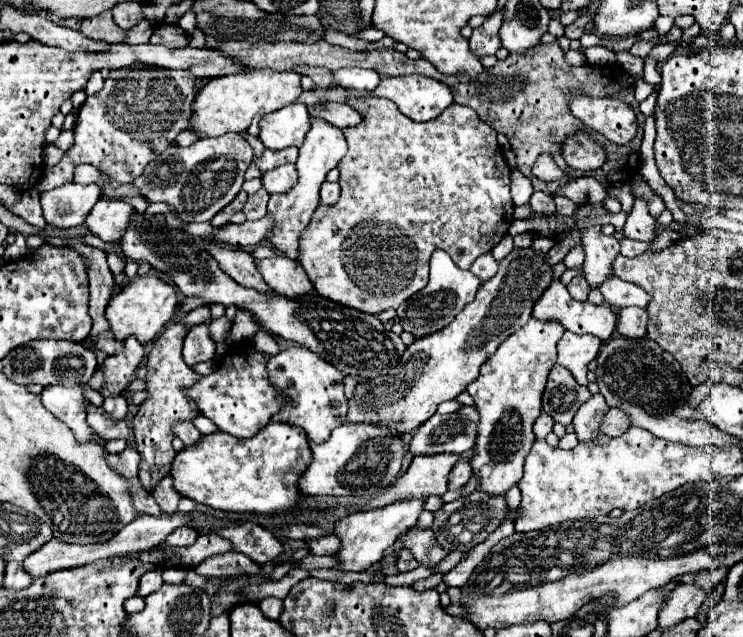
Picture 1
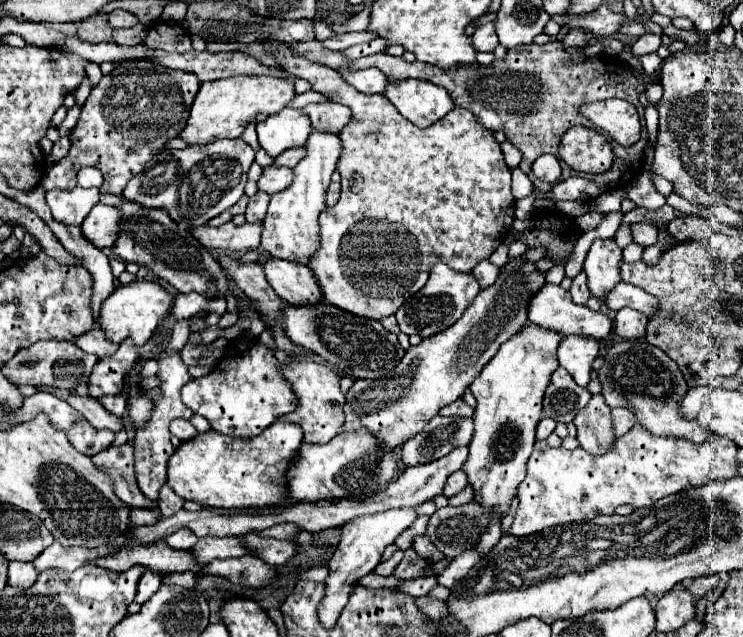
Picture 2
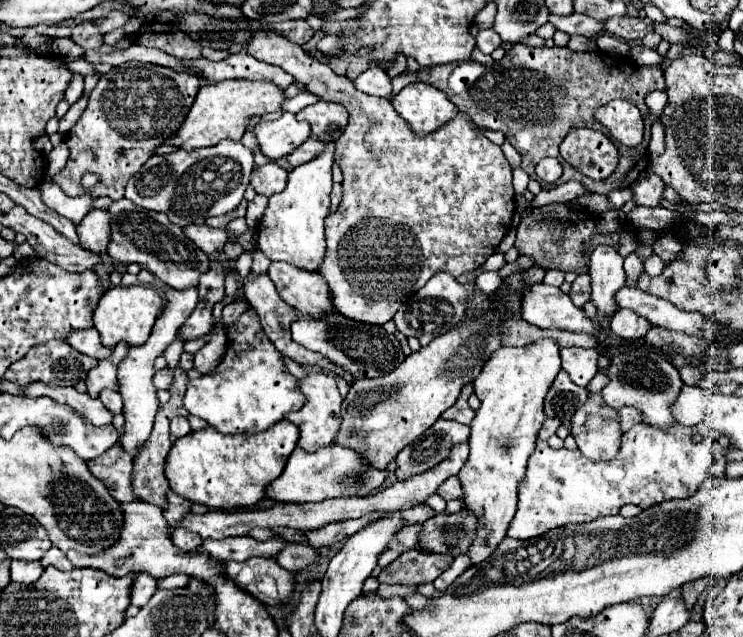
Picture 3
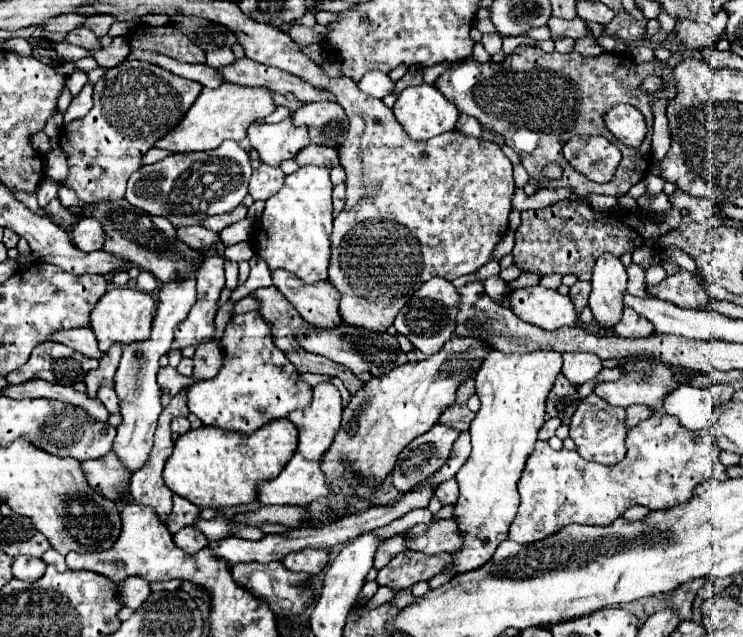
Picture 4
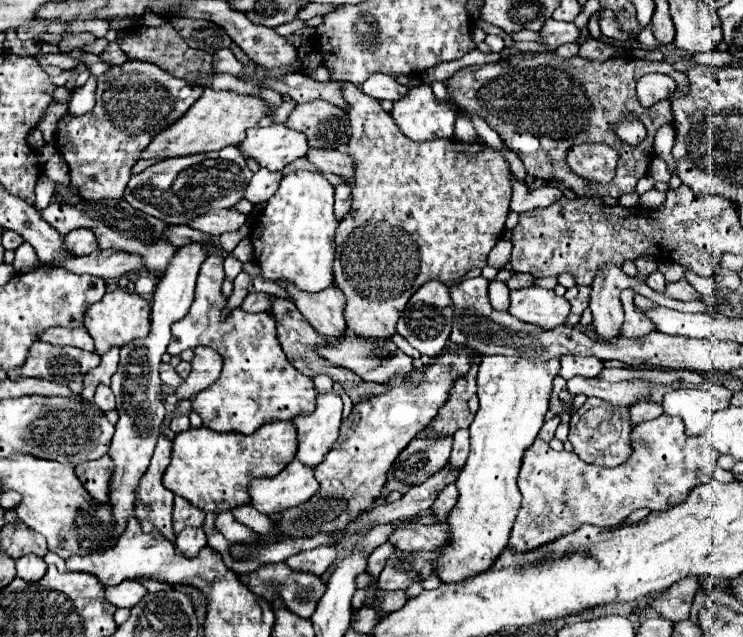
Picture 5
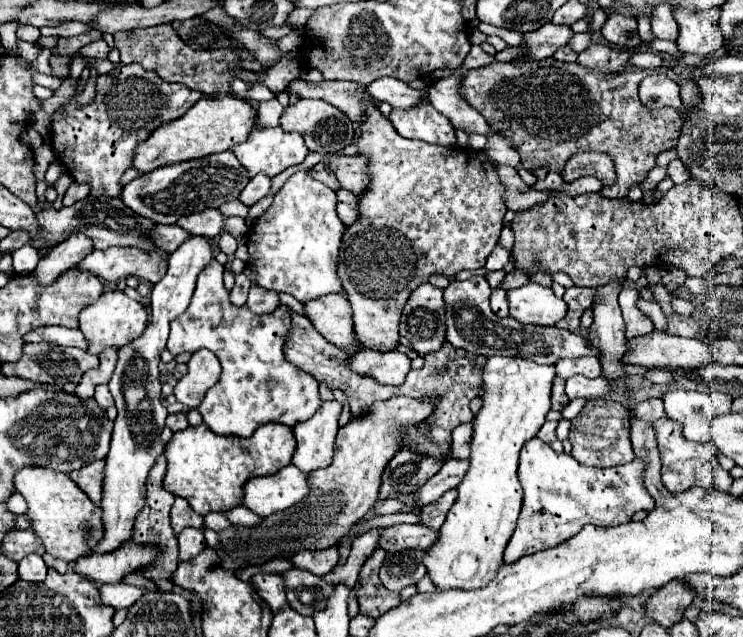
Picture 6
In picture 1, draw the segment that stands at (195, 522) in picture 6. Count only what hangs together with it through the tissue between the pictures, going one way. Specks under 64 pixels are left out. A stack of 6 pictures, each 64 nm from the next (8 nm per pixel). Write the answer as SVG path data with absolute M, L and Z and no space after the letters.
M166 474L166 476L154 486L152 496L154 496L156 502L160 504L160 508L164 508L168 514L176 512L180 494L174 490L174 486L172 486L172 476L170 476L170 474Z

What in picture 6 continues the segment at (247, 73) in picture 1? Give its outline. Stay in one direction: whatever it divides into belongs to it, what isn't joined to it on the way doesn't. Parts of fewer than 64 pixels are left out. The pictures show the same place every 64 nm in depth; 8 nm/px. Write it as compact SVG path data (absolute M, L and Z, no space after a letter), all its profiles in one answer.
M202 96L182 118L160 126L156 132L152 132L148 142L136 148L134 166L140 172L148 172L164 164L230 150L246 140L248 132L256 126L256 114L258 110L248 100L240 100L236 96Z

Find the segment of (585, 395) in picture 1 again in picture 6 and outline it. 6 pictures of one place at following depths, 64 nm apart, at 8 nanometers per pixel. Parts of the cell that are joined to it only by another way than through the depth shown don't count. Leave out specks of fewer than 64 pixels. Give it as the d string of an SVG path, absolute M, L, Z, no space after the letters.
M554 378L554 386L552 386L552 410L562 412L568 406L570 398L564 392L564 380L562 378Z

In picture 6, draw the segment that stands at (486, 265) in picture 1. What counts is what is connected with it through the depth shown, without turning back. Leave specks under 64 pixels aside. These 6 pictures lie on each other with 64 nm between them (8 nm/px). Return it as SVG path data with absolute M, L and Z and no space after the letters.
M492 288L492 296L490 296L490 304L492 310L498 316L508 316L508 298L506 298L506 290L504 288Z

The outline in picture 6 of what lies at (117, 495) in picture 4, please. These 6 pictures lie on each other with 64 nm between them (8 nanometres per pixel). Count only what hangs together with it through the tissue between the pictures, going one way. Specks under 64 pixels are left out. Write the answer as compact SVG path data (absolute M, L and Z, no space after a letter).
M96 460L96 462L86 464L86 466L80 468L80 470L70 472L70 478L88 494L88 498L90 498L94 504L100 504L100 500L102 500L104 466L106 466L106 460Z

